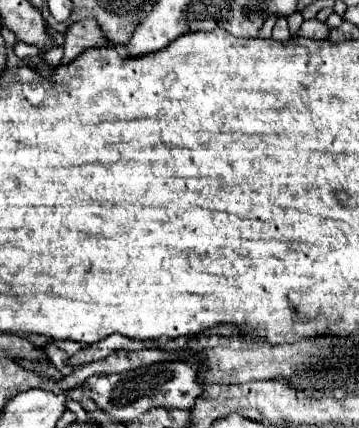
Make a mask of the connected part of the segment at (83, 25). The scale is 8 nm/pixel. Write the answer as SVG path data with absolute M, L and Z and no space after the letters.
M85 19L79 23L69 25L65 31L65 43L63 43L63 63L71 63L77 55L81 55L89 47L101 47L107 45L107 39L103 37L99 25L93 19Z

